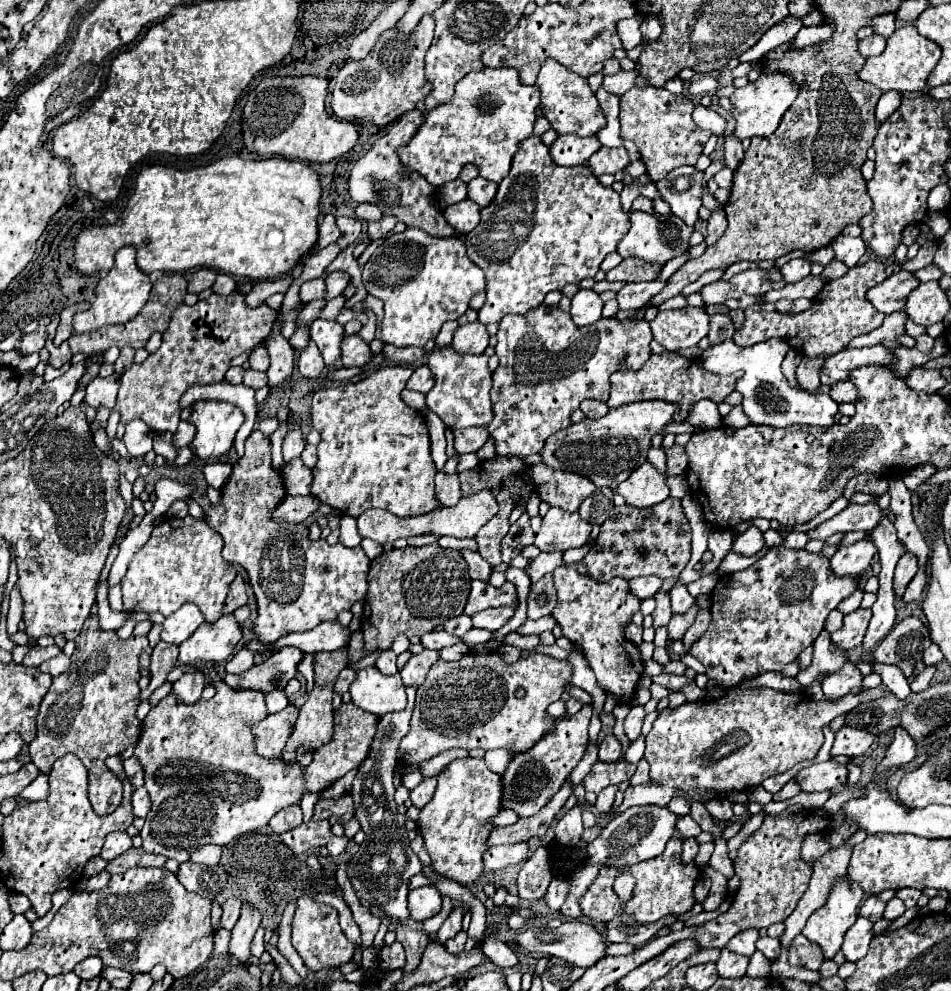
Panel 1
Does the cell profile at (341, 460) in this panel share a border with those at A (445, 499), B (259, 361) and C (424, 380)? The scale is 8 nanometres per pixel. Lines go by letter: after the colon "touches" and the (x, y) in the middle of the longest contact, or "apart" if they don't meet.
A: touches (434, 491)
B: apart
C: touches (408, 378)

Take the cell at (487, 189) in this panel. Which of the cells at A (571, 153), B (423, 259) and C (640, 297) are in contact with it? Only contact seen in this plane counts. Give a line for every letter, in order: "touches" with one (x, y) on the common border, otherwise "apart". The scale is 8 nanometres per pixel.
A: apart
B: apart
C: apart

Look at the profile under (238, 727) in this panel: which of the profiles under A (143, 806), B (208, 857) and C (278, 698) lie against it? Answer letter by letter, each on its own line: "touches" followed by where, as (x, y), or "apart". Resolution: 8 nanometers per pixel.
A: touches (150, 800)
B: touches (202, 845)
C: touches (265, 703)

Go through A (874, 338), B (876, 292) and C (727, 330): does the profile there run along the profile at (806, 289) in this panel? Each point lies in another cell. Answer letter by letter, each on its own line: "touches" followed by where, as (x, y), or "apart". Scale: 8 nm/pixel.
A: apart
B: apart
C: apart

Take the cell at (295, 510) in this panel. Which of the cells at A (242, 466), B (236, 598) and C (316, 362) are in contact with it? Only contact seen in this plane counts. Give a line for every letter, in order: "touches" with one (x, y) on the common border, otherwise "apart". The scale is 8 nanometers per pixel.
A: touches (279, 518)
B: apart
C: apart

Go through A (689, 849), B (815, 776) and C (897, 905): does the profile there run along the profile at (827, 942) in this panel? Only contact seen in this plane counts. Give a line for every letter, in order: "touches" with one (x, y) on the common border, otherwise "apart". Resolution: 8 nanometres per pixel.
A: apart
B: apart
C: apart

